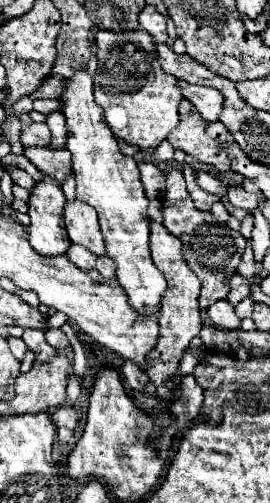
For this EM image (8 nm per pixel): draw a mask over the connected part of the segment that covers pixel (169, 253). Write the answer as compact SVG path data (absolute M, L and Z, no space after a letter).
M150 219L150 251L152 251L152 261L154 265L164 273L166 281L168 281L168 289L162 295L160 301L160 313L158 313L158 321L160 321L160 337L158 337L158 345L156 349L150 353L150 369L148 369L148 377L154 385L158 385L158 397L164 399L172 395L172 391L166 387L166 381L172 379L178 369L180 369L180 359L184 349L188 349L190 341L200 333L202 321L200 321L200 309L198 309L198 293L200 293L200 281L194 275L194 271L190 271L184 253L182 253L182 241L178 237L174 237L162 223L156 223Z

